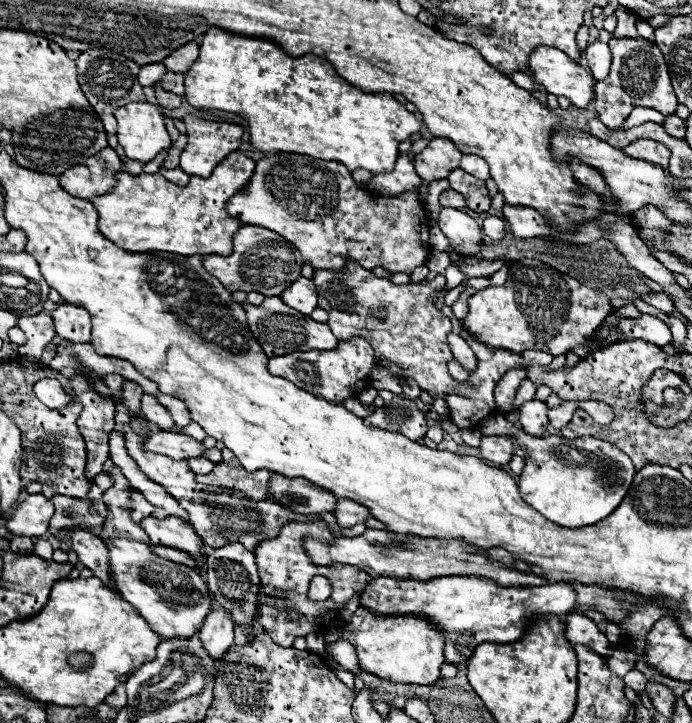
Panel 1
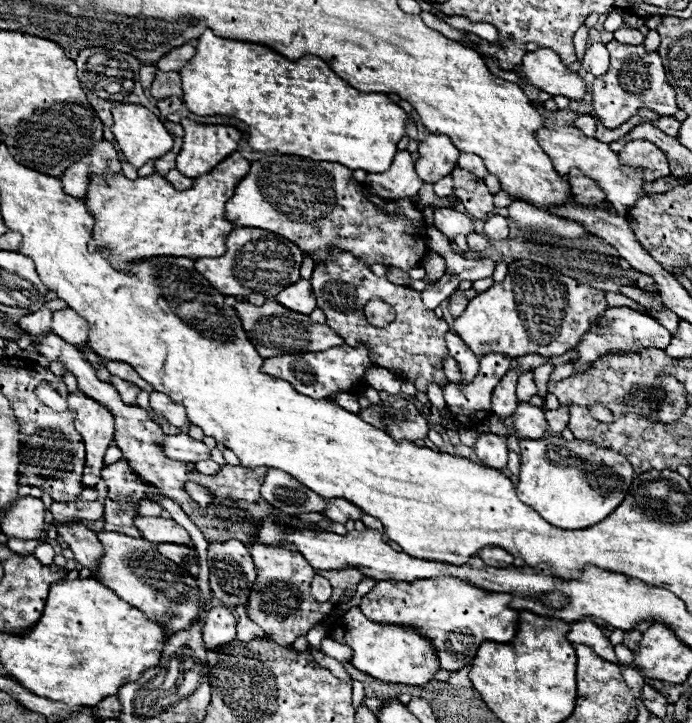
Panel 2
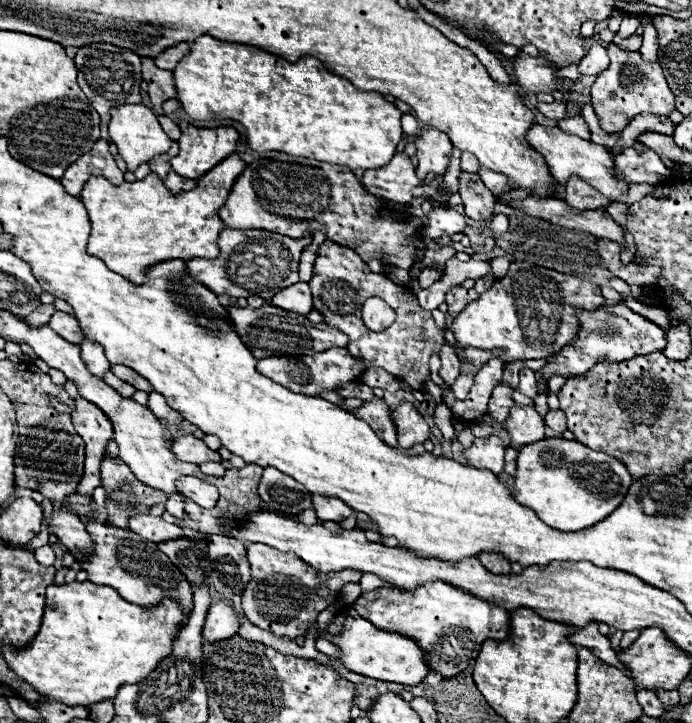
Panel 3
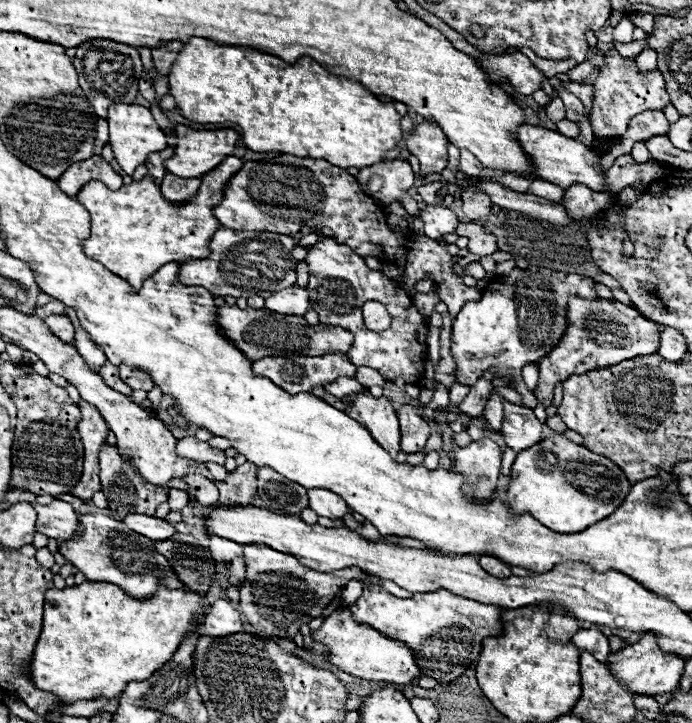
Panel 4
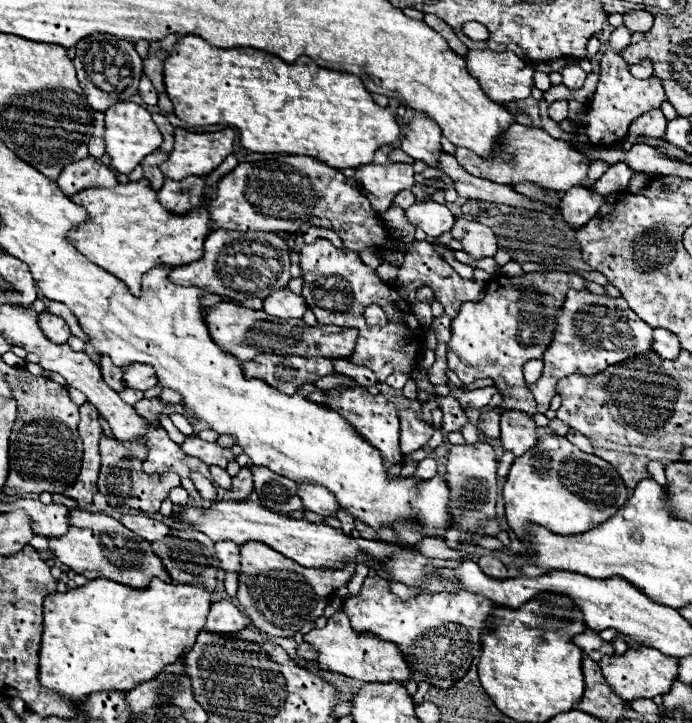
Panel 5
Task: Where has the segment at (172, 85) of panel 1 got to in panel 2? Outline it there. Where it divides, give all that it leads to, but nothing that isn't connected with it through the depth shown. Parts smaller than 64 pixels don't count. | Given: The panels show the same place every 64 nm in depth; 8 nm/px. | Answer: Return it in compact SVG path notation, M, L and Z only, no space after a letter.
M156 72L154 74L154 82L150 86L150 94L154 100L162 100L168 96L182 96L182 88L180 88L180 76L178 72Z

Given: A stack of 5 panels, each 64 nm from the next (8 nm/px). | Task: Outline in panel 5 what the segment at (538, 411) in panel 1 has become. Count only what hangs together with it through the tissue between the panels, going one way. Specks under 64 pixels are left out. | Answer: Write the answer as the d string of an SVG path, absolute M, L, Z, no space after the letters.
M508 410L502 414L500 420L500 442L506 452L512 452L514 456L526 454L534 442L536 442L536 424L530 416Z

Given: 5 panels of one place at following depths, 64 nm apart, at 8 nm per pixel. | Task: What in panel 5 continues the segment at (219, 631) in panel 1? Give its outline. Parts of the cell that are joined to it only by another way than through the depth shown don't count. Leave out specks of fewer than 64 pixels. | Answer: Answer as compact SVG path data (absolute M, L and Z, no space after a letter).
M218 600L210 606L210 614L206 620L204 630L214 630L214 632L234 632L246 628L248 618L246 614L230 600Z

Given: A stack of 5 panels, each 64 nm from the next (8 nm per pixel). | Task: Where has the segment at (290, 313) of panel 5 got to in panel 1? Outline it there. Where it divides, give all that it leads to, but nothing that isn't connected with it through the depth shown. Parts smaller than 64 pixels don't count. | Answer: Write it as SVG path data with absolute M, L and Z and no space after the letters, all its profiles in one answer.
M298 278L290 288L286 288L280 294L282 302L288 304L290 308L302 312L302 314L312 314L314 308L318 306L318 296L316 296L316 286L308 278Z

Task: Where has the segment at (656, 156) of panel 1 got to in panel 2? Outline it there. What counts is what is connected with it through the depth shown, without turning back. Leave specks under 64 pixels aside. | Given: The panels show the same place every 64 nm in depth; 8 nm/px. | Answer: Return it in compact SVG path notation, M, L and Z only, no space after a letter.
M632 140L624 146L624 150L618 154L620 162L630 168L640 168L642 178L646 182L654 182L658 178L670 176L666 156L646 140Z

